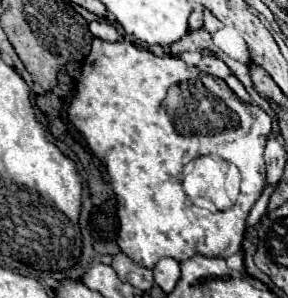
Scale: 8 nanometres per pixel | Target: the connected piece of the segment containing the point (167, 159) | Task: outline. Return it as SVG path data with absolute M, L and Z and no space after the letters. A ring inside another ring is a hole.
M96 38L92 42L92 52L84 62L76 96L68 108L68 118L84 134L90 150L104 162L110 174L110 184L118 200L118 246L134 264L154 268L164 256L184 262L194 254L228 258L240 250L246 218L266 184L264 146L268 136L272 136L272 118L260 106L242 102L224 80L204 74L196 66L188 66L176 56L160 58L144 48L136 48L126 40L104 42ZM154 114L160 118L158 130L148 130L152 128L148 120L154 120ZM208 154L216 154L236 164L240 170L240 194L236 204L228 210L218 210L212 200L202 196L188 200L182 188L184 166L196 156L200 158Z

